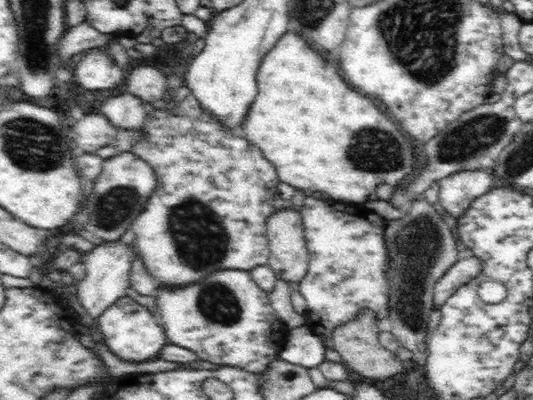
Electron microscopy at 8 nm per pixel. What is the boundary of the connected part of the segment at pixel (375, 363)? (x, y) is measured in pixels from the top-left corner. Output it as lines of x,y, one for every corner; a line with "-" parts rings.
362,309
354,319
344,326
337,327
331,334
332,345
334,345
332,348
338,351
341,361
348,365
348,369
360,373
360,377
370,377
370,380
379,382
400,373
405,368
405,361
380,343
382,333
378,328
378,318
368,309

